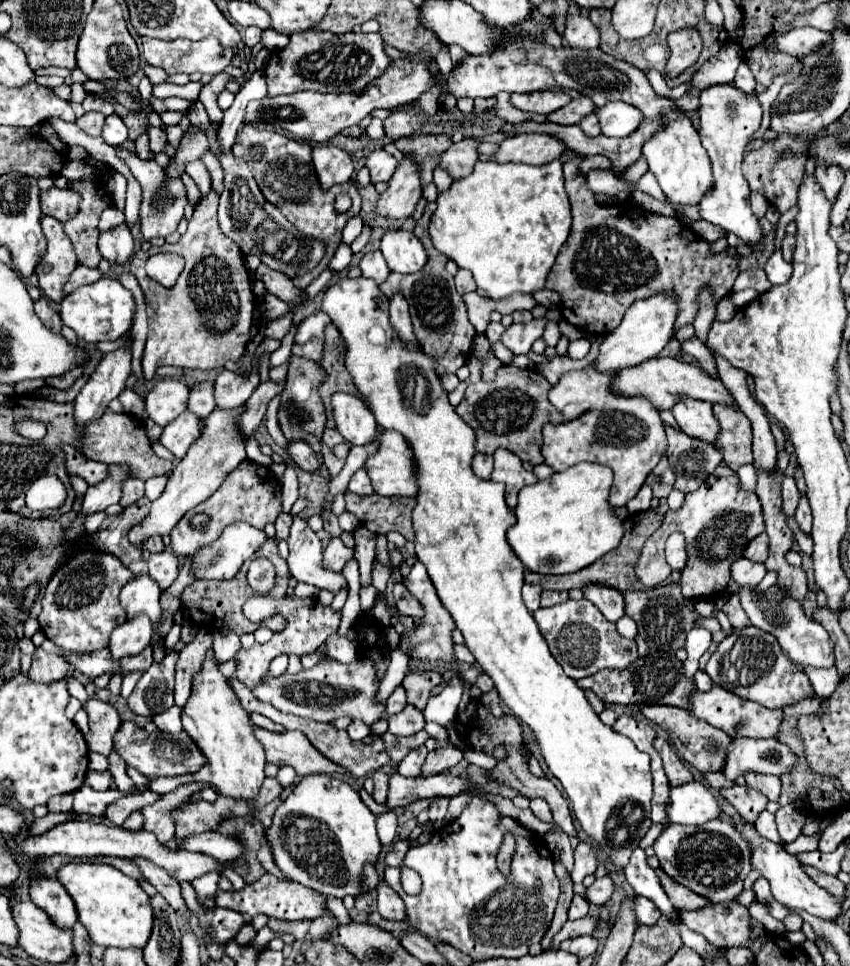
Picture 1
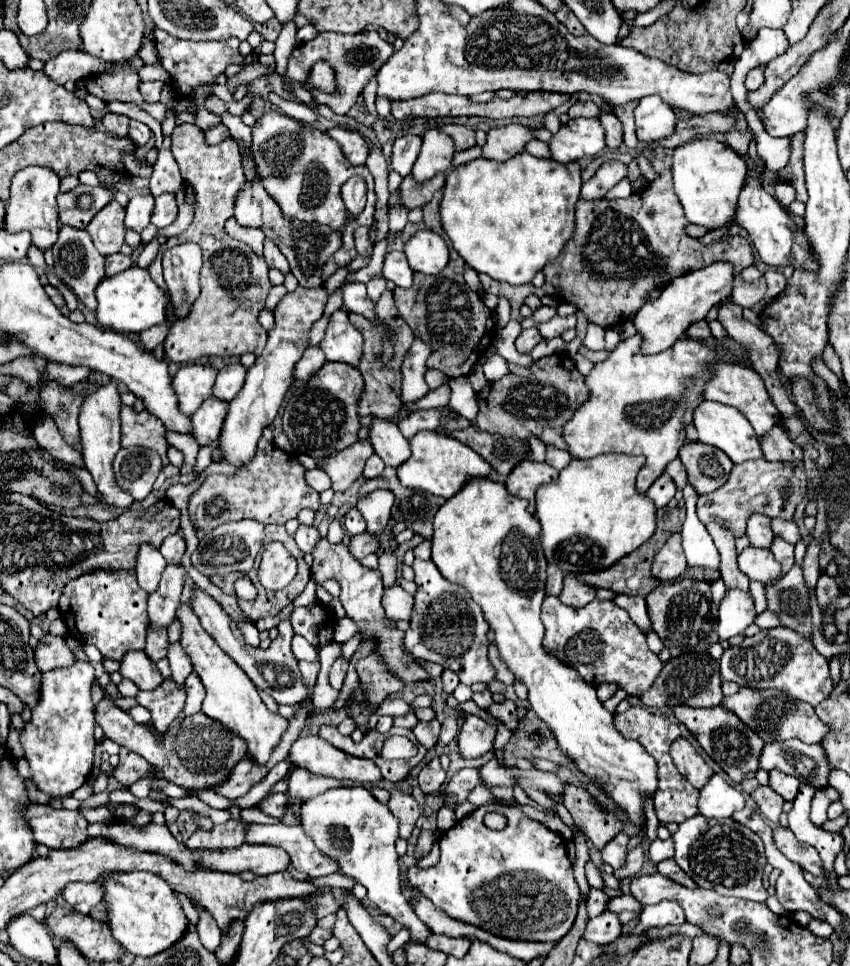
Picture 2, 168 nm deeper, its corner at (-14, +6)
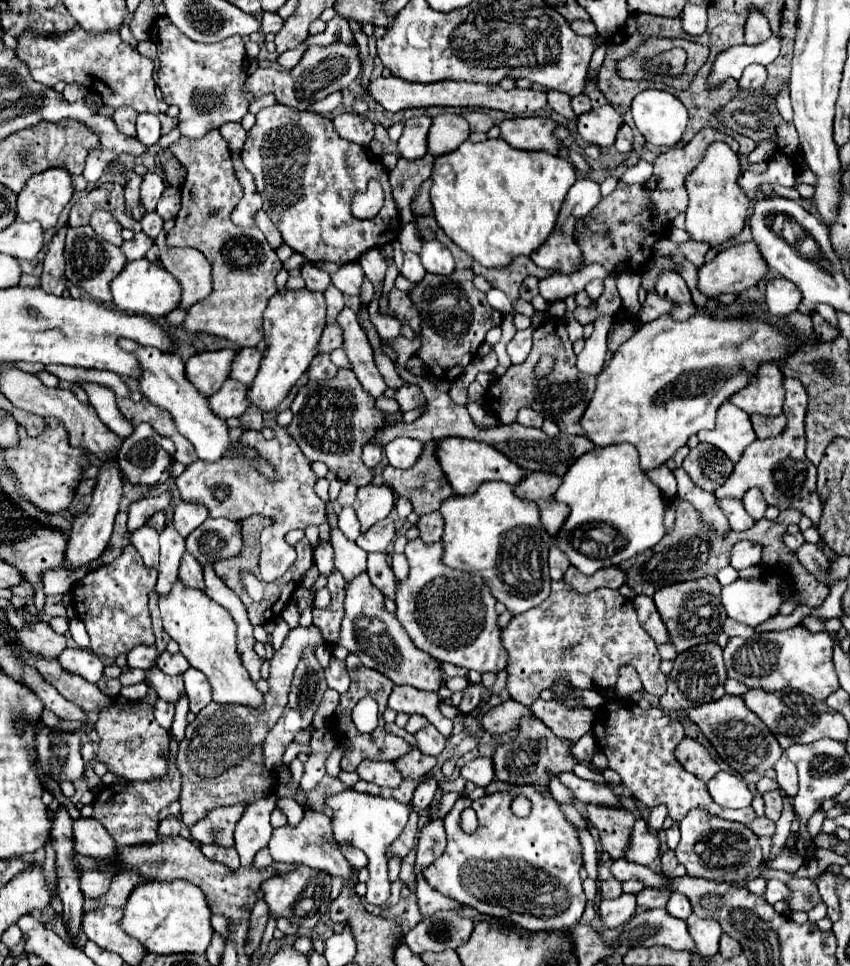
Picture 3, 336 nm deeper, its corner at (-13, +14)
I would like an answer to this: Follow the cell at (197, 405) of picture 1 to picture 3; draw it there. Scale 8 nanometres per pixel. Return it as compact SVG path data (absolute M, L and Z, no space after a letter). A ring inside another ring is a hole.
M241 349L233 361L231 377L241 383L251 383L255 379L255 373L261 365L261 351L259 349Z

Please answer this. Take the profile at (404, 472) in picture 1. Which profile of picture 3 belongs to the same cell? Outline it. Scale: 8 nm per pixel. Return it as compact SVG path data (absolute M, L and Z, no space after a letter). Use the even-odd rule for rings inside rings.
M461 437L443 439L437 445L437 457L439 457L439 463L441 463L455 495L473 495L473 493L477 493L479 485L485 481L505 481L515 487L525 477L525 471L519 465L515 465L513 461L509 461L503 453L499 453L497 449L493 449L487 443L479 443L473 439L461 439Z

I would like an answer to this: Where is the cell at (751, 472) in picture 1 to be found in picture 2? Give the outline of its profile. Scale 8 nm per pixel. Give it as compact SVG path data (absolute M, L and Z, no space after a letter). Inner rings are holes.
M702 401L694 409L694 425L698 429L698 441L716 445L732 459L732 463L744 463L748 459L764 457L764 453L760 449L760 441L752 429L752 425L748 425L748 419L728 405L720 405L716 401Z

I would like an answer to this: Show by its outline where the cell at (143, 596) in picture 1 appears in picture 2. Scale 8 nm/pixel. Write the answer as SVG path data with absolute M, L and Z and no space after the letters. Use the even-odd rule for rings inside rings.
M142 545L138 551L136 573L138 573L138 585L146 593L154 593L158 589L164 569L166 569L166 561L160 555L160 551L154 549L152 545Z

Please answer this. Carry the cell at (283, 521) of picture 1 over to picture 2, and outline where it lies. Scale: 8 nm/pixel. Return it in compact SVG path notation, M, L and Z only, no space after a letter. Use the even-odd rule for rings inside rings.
M300 523L298 531L296 531L296 535L294 535L294 541L298 543L298 547L300 547L304 553L310 553L312 547L318 543L318 539L320 539L318 529L316 529L316 527L302 525L302 523Z

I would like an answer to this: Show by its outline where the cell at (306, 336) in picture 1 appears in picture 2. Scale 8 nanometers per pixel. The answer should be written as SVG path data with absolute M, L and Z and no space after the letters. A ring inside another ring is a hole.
M344 309L332 313L330 323L326 327L326 335L318 345L328 361L342 361L350 365L358 365L362 355L362 335L358 329L348 321Z

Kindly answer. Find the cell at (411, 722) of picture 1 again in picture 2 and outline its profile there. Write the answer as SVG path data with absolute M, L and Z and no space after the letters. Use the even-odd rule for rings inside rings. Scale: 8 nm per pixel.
M432 719L432 721L418 721L418 725L412 729L418 743L424 745L426 749L432 749L436 745L438 733L440 733L440 721Z

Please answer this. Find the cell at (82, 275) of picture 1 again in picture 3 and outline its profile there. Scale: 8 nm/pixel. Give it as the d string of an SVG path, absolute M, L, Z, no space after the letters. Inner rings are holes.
M141 231L141 233L135 233L131 241L125 241L121 251L127 255L129 261L135 261L135 259L143 259L145 253L151 249L151 245L153 245L153 239Z

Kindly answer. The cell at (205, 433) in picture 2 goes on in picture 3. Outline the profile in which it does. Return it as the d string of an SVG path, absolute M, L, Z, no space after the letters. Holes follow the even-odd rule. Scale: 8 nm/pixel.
M227 379L223 387L211 395L211 409L219 413L219 417L229 419L229 417L241 417L249 407L247 407L247 385Z

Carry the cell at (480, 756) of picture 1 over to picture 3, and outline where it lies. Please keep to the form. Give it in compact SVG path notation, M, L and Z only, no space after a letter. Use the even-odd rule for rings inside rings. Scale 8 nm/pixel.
M550 777L548 788L553 798L560 804L572 804L576 799L571 790L563 785L557 777Z

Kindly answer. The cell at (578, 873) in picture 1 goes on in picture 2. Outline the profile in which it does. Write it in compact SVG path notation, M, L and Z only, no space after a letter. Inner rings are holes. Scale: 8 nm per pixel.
M618 833L612 841L608 841L608 845L604 845L602 849L602 863L612 865L614 869L622 867L626 861L626 843L628 843L628 835Z

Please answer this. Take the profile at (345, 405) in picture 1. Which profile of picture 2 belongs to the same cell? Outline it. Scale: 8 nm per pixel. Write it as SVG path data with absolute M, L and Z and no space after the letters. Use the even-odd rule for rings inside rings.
M374 415L372 423L370 423L370 437L368 439L372 441L376 455L380 455L380 459L390 467L398 467L410 457L408 439L404 439L400 435L398 427L388 419Z

